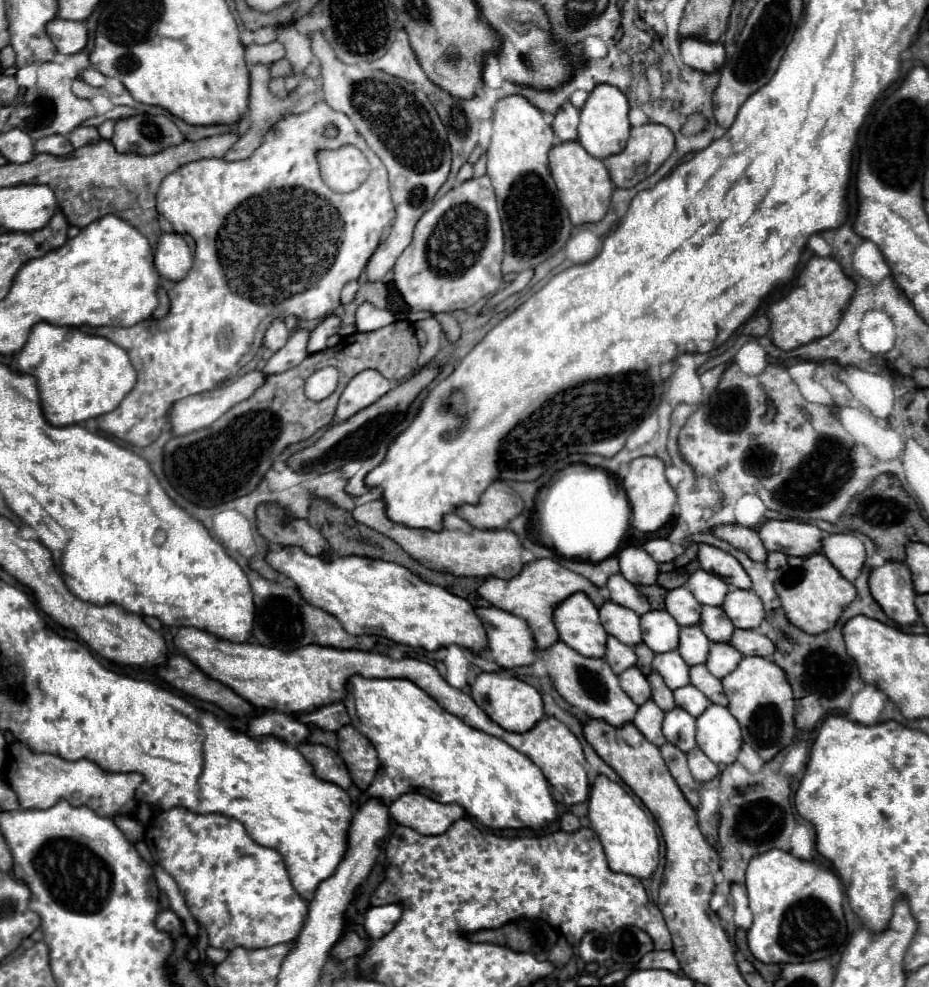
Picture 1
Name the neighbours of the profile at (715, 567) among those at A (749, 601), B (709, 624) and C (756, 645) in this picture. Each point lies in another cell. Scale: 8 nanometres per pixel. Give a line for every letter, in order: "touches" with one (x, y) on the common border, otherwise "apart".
A: touches (742, 588)
B: apart
C: apart

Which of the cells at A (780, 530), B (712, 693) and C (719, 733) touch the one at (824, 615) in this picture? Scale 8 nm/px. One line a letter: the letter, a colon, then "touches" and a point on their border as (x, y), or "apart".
A: touches (804, 556)
B: apart
C: apart

